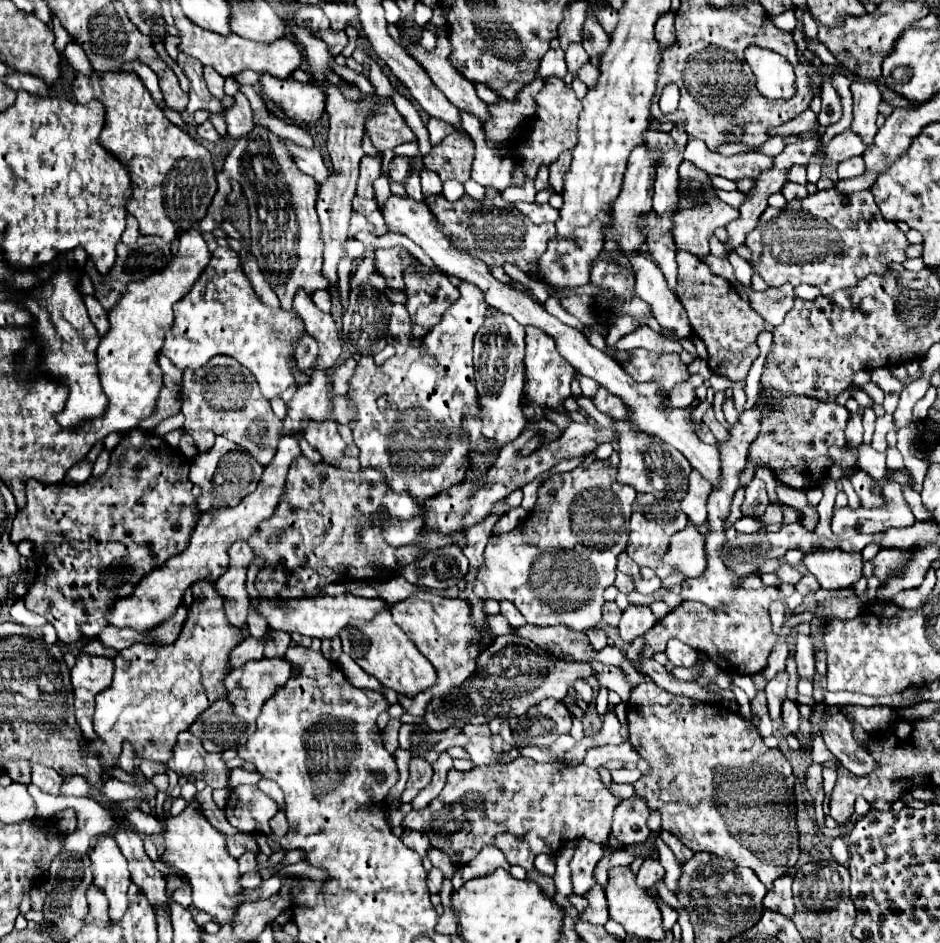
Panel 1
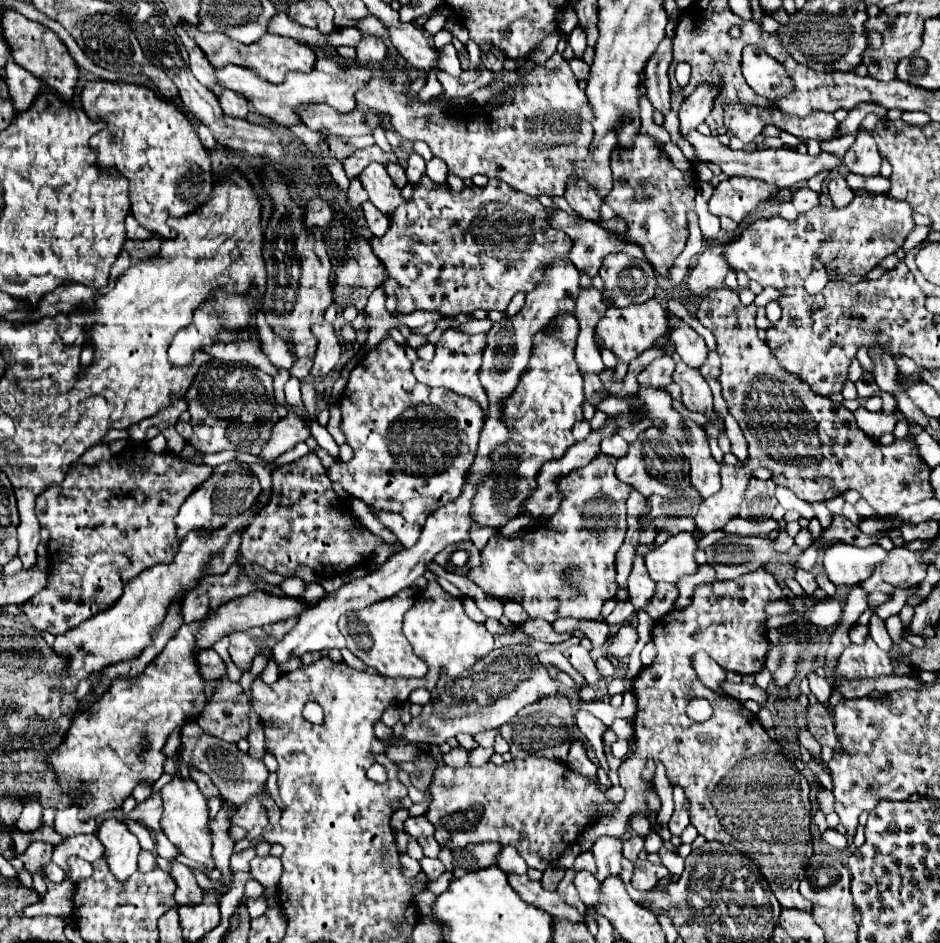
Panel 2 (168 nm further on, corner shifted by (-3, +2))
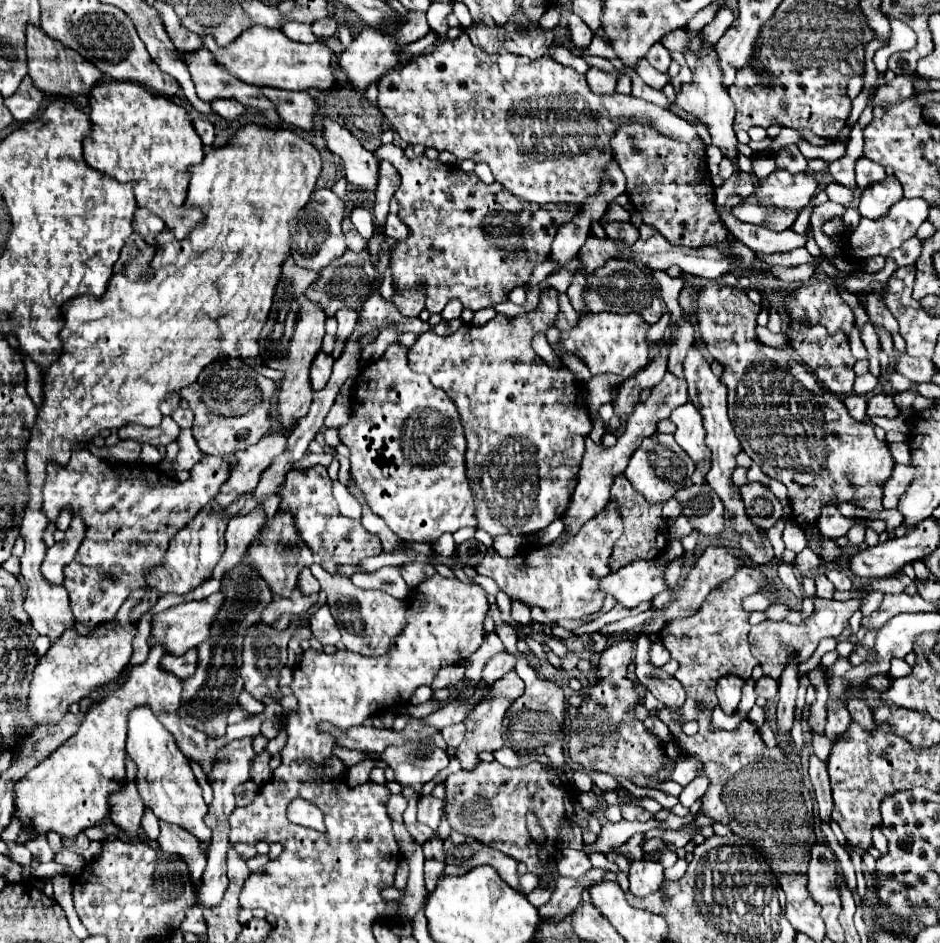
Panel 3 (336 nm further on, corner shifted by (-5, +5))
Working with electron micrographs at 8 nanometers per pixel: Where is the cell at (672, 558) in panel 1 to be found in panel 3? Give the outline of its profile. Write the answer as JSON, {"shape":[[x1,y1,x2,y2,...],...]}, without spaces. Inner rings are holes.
{"shape":[[635,561,601,579,601,591,611,595,617,605,635,609,643,601,651,601,665,589,665,569,655,561]]}

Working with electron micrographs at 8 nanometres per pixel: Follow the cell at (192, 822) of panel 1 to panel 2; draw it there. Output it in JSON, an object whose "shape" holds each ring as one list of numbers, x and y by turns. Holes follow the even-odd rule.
{"shape":[[173,776,173,780,161,788,161,798,163,798,163,818,161,818,161,830,163,834,179,848,179,854,205,864,207,872,215,868,213,856,211,856,211,846,213,846,213,834,209,830,209,808,207,800,197,788,197,784,191,778,181,778]]}

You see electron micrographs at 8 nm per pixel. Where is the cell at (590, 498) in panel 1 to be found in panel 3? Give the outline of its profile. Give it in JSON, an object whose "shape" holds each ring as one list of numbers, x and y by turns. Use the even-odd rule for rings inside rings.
{"shape":[[609,501,605,511,593,517,593,521,587,521,575,537,567,537,567,533,563,533,553,545,543,549,529,549,523,555,515,555,511,559,505,559,489,549,485,559,475,569,479,575,491,577,509,597,541,607,549,621,581,619,599,611,603,605,599,581,611,571,607,561,621,533,621,517,613,501]]}

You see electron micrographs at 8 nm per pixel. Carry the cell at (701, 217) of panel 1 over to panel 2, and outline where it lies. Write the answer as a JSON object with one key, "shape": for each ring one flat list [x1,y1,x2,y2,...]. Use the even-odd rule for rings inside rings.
{"shape":[[733,176,715,188,713,198,709,200,709,212,719,218,727,216,739,224,747,214,765,208,775,192,777,188,771,184]]}

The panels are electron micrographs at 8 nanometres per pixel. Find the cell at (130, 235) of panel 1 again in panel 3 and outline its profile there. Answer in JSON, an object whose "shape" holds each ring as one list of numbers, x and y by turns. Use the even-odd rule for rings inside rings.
{"shape":[[137,209,137,213,135,213,135,231,145,233,153,239,159,231,163,231,163,227,165,227,165,223,155,213,151,213,149,209]]}

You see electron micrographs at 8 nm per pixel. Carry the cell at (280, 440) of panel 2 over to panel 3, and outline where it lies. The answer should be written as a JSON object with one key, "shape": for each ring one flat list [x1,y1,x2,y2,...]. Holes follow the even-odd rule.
{"shape":[[277,431,273,435,263,437,257,445,233,453,231,461,235,463,235,467,231,471,231,477,227,479,227,483,223,483,219,495,215,497,213,509,227,507,243,493,253,491,261,479,261,473,271,465,273,457,285,451,285,447,287,447,287,437,281,437,281,431]]}

